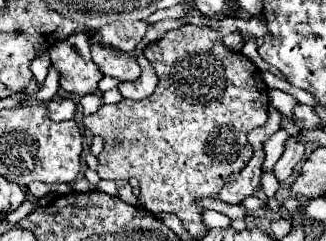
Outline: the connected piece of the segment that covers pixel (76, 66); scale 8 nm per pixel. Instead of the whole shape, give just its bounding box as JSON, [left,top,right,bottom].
[49,33,103,97]

